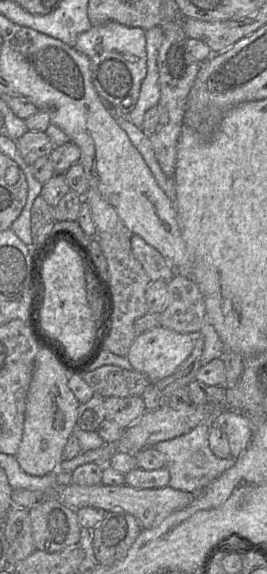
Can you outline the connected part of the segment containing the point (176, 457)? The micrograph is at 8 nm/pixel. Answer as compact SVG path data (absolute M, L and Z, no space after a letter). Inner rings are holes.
M203 422L182 436L159 442L153 446L166 456L165 468L170 473L169 487L197 494L234 466L235 458L221 459L211 451L209 447L209 428L210 422Z

